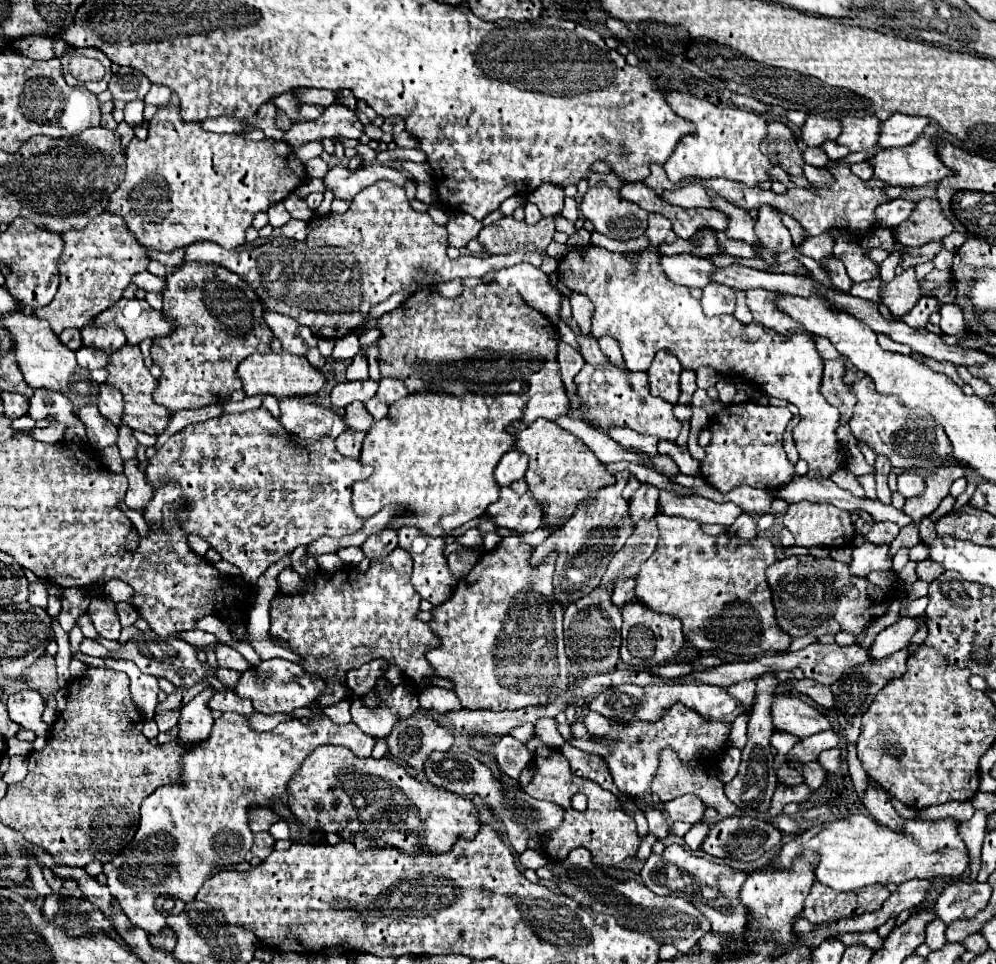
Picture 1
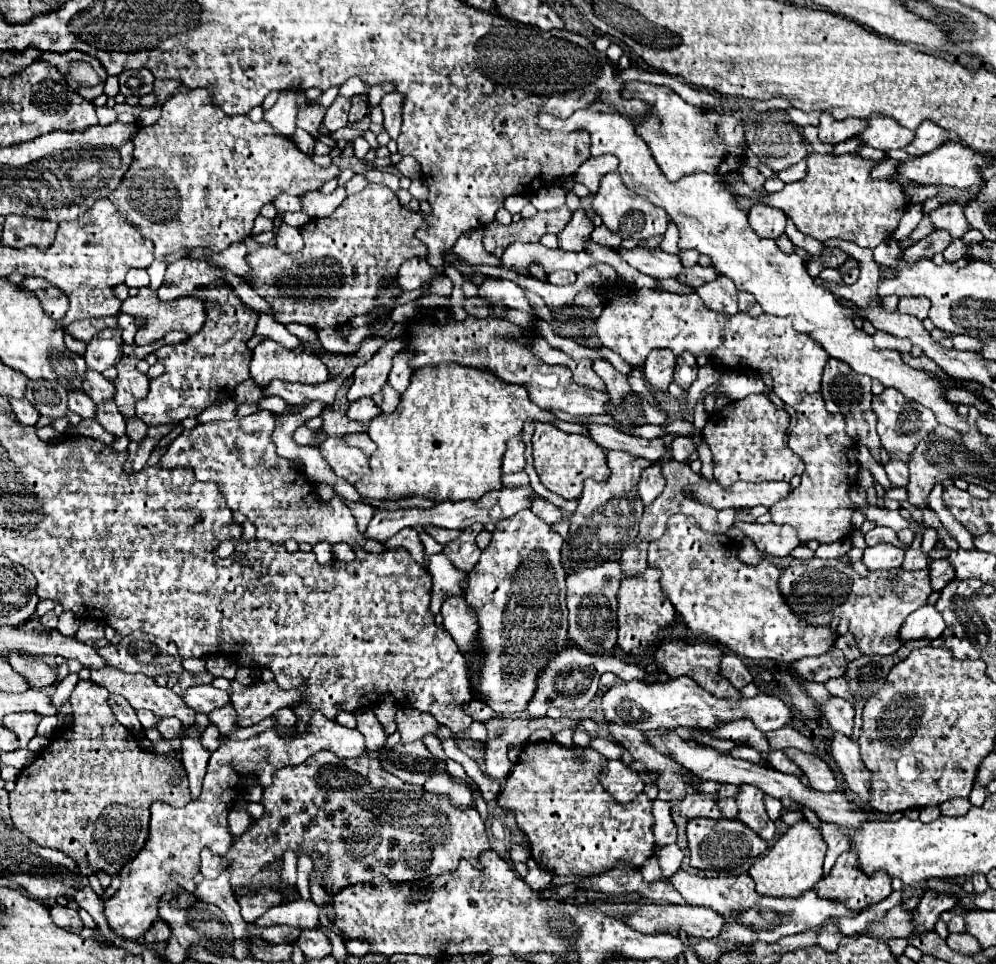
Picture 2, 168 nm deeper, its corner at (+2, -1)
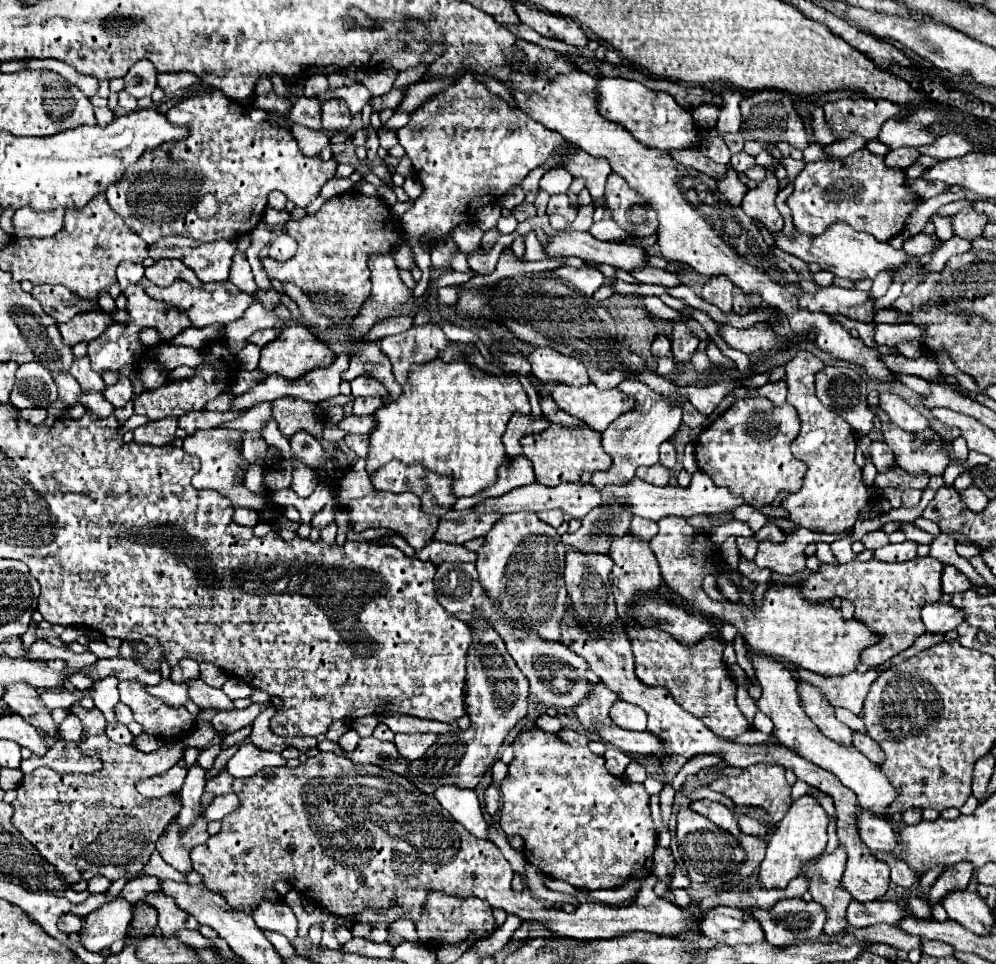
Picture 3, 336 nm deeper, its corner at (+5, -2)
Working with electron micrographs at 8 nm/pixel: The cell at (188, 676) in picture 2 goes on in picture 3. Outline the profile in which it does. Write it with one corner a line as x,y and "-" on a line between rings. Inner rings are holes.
183,659
171,669
171,681
187,683
191,679
199,679
199,665
193,659

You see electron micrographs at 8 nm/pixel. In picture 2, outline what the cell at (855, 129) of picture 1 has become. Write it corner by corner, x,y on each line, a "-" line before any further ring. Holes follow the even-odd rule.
872,116
868,118
868,128
860,134
860,138
864,140
864,144
872,148
894,150
894,148
906,148
912,142
914,132
898,126
892,118

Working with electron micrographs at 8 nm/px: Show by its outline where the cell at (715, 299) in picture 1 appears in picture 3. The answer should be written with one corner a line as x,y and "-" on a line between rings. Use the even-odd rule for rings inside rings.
725,275
709,279
701,287
701,297
705,301
717,305
723,313
731,313
731,305
733,305
733,283

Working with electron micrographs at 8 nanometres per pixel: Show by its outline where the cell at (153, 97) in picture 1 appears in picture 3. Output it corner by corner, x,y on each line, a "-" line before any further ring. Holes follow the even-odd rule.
161,73
157,75
157,85
167,93
167,95
173,95
181,89
187,89
191,85
199,83
199,79
195,79
193,75
187,75
187,73

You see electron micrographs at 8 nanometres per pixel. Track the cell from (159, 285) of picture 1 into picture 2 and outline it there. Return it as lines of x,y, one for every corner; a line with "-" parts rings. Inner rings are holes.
130,270
126,276
126,286
130,288
144,288
144,286
149,286
149,282
146,270

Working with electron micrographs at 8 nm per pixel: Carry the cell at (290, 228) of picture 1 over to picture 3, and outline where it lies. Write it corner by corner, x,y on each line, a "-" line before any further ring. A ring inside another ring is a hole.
281,233
273,239
273,243
269,245
269,257
277,259
277,261
287,261
297,253
297,241
293,237
289,237
287,233

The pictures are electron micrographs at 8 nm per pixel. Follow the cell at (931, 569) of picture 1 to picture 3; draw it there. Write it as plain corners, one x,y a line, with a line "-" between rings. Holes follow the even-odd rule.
951,565
943,567
943,577
941,577
941,589
945,593
959,593
959,591
967,591
971,587
971,581
957,569

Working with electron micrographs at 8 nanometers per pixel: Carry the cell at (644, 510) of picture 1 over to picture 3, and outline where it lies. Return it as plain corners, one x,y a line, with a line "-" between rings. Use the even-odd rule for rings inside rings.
659,463
651,467
639,467
635,473
643,481
651,481
653,485
667,485
669,483
669,469
663,469

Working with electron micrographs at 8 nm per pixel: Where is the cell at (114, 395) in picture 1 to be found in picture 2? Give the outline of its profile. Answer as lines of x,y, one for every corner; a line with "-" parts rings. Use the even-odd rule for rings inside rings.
86,370
86,378
82,382
84,386
84,392
96,402
104,402
104,400
110,400
114,396
114,384
110,380
106,380
102,374
94,372
94,370

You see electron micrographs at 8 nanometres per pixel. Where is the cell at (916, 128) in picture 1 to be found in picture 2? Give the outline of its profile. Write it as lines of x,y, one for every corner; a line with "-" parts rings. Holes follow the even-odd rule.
924,122
916,130
916,136
914,136
912,144
906,148
906,152
910,156
922,156
922,154
928,154
928,152
936,150
938,146
942,146
944,142
950,142
950,140
954,140
954,136
948,130
938,128
932,122

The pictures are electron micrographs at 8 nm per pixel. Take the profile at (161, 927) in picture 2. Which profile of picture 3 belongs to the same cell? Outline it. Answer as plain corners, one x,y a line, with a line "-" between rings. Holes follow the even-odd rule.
135,903
135,915
131,921
131,929
139,933
149,933
157,927
157,911
147,903

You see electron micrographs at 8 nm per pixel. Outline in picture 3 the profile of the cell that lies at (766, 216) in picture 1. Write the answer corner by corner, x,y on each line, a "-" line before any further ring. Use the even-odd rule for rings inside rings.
767,173
767,179
757,187
749,189
741,201
743,211
759,221
769,233
777,233
783,229
783,217
775,207
775,195
779,191
779,183
773,173

